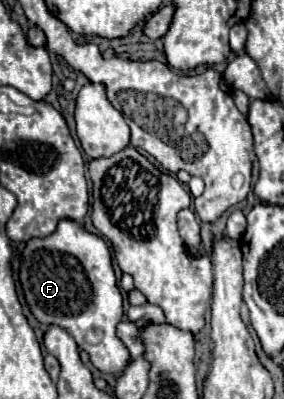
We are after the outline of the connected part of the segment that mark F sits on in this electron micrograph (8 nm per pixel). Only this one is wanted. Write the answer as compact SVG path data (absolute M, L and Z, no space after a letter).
M62 220L54 234L28 240L22 252L20 282L38 322L68 330L102 374L122 376L132 362L124 342L116 336L116 326L124 316L122 294L112 268L110 250L100 236L86 232L72 220Z

